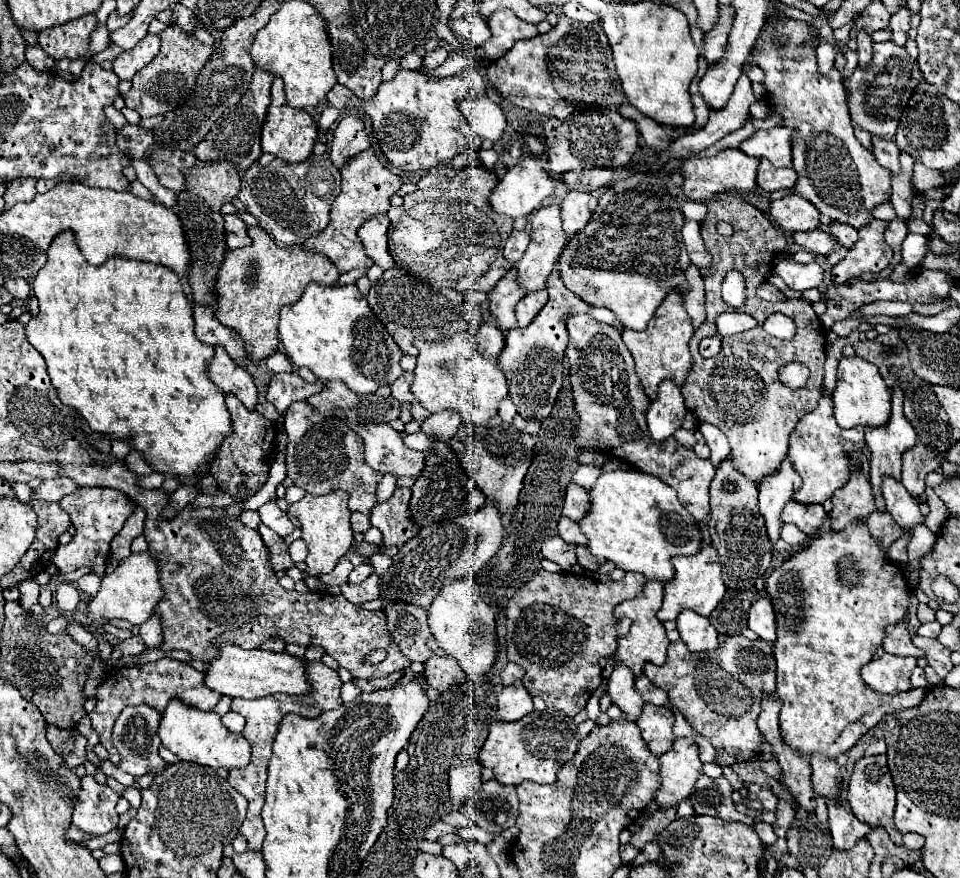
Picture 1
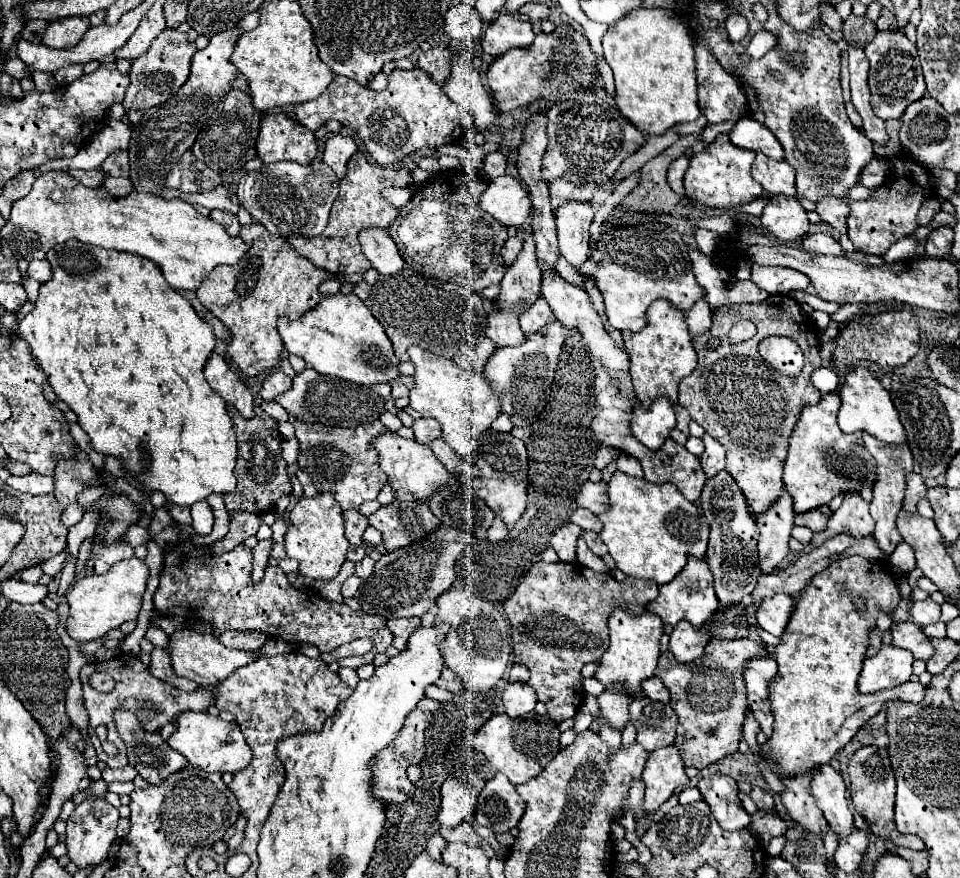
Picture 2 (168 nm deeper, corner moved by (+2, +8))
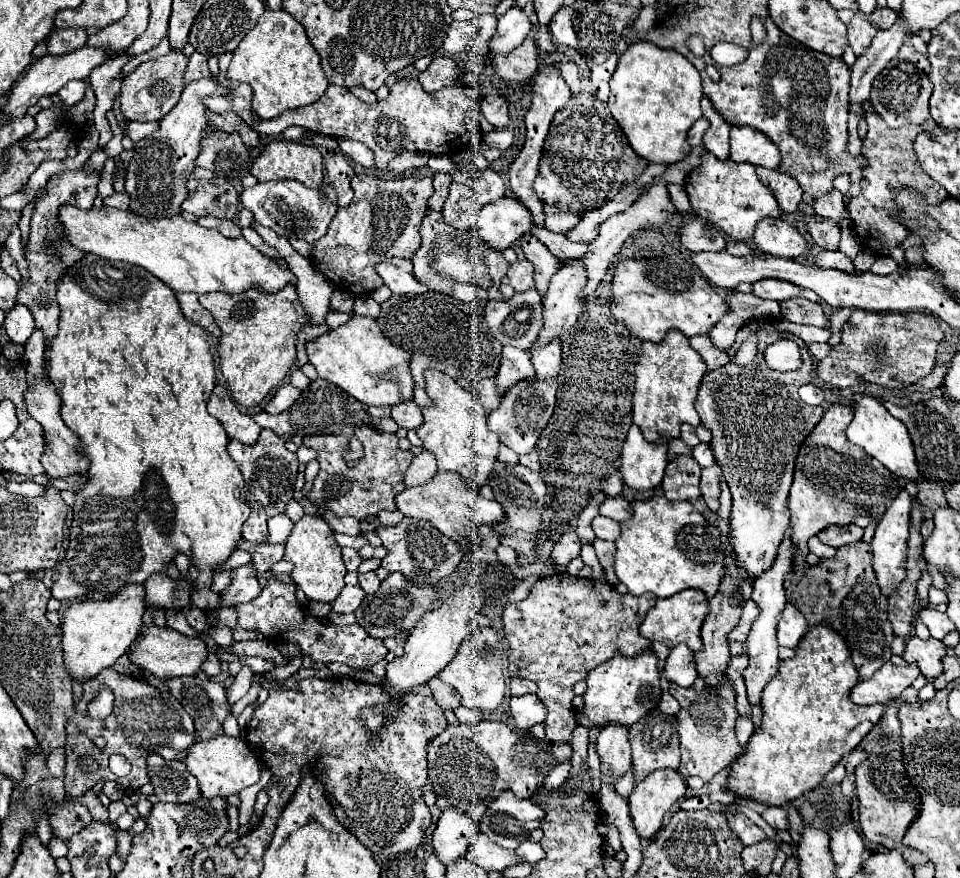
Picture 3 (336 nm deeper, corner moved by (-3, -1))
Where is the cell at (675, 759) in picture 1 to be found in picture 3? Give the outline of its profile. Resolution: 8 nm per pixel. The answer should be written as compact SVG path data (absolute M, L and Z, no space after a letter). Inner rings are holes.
M654 770L630 794L630 814L640 838L652 838L670 806L686 794L686 784L676 770Z

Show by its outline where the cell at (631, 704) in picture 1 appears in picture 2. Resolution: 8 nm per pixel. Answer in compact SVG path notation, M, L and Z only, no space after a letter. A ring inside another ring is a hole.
M615 685L615 687L609 687L607 691L603 691L597 701L599 701L601 715L603 715L613 727L623 729L623 725L629 721L629 703L631 703L633 699L635 699L635 697L627 695L623 689L619 689L619 685Z

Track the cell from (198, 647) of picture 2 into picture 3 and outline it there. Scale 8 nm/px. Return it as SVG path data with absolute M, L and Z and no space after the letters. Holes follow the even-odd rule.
M144 626L142 632L138 634L136 642L132 642L132 646L128 648L128 658L132 664L136 664L138 668L142 668L144 672L150 672L158 678L172 678L172 676L196 676L196 672L200 670L202 662L206 660L208 650L206 644L198 638L192 636L184 636L168 626L158 628L158 626Z

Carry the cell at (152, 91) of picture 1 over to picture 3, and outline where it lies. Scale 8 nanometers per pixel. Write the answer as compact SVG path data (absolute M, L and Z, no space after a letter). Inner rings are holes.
M168 52L166 56L158 56L156 60L140 64L134 72L126 74L122 80L120 90L120 110L126 120L138 120L138 122L152 122L162 120L166 112L170 112L176 102L180 100L182 88L184 88L184 70L186 70L188 58L182 52Z

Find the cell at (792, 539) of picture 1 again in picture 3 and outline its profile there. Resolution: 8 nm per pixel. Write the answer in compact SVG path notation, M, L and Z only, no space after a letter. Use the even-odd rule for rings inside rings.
M816 536L808 540L808 546L810 546L810 550L812 550L816 556L820 556L820 558L832 558L832 556L836 554L836 548L830 548L830 546L822 544Z

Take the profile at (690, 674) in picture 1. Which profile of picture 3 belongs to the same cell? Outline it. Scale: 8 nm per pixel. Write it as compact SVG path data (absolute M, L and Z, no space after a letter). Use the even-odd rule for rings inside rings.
M698 678L690 688L678 688L678 684L670 684L670 694L680 702L680 714L676 720L682 760L678 772L684 778L700 776L708 782L714 774L728 768L738 758L738 754L742 754L734 734L734 720L738 718L734 690L726 678L722 680L722 688L706 688L702 678Z

